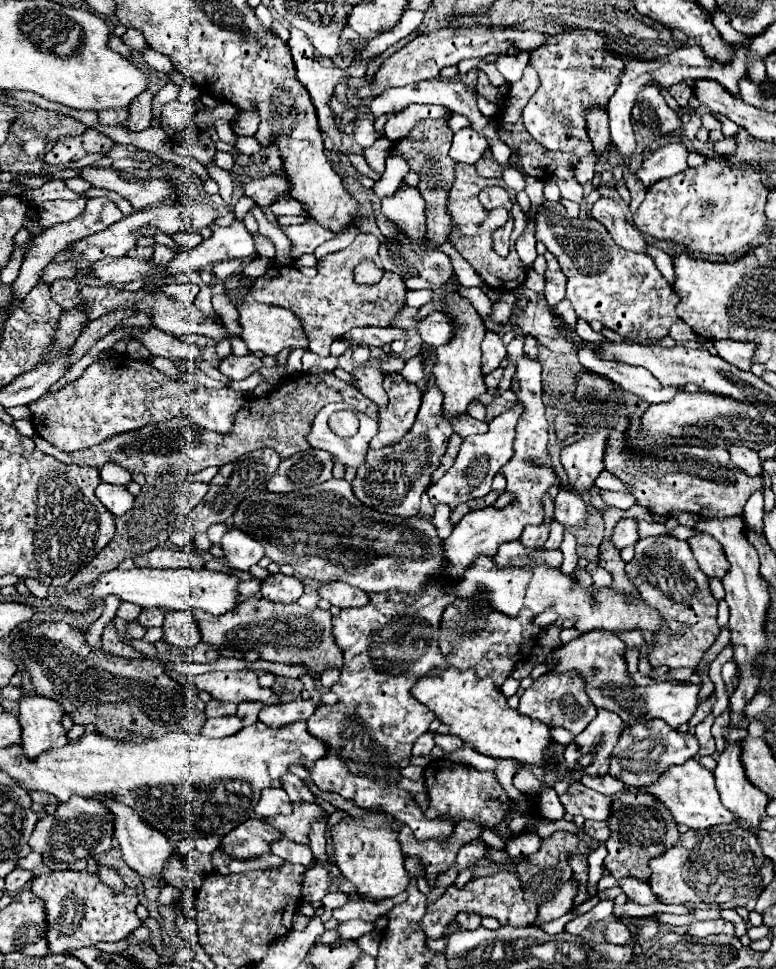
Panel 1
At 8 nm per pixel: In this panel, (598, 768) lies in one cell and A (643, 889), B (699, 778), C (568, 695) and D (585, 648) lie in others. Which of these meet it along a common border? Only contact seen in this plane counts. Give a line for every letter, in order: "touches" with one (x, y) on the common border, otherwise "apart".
A: apart
B: apart
C: touches (587, 724)
D: touches (614, 713)

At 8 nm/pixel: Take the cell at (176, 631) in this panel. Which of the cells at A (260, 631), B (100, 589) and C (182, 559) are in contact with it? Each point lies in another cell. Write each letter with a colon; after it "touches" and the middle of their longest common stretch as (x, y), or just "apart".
A: touches (196, 624)
B: touches (179, 610)
C: apart

